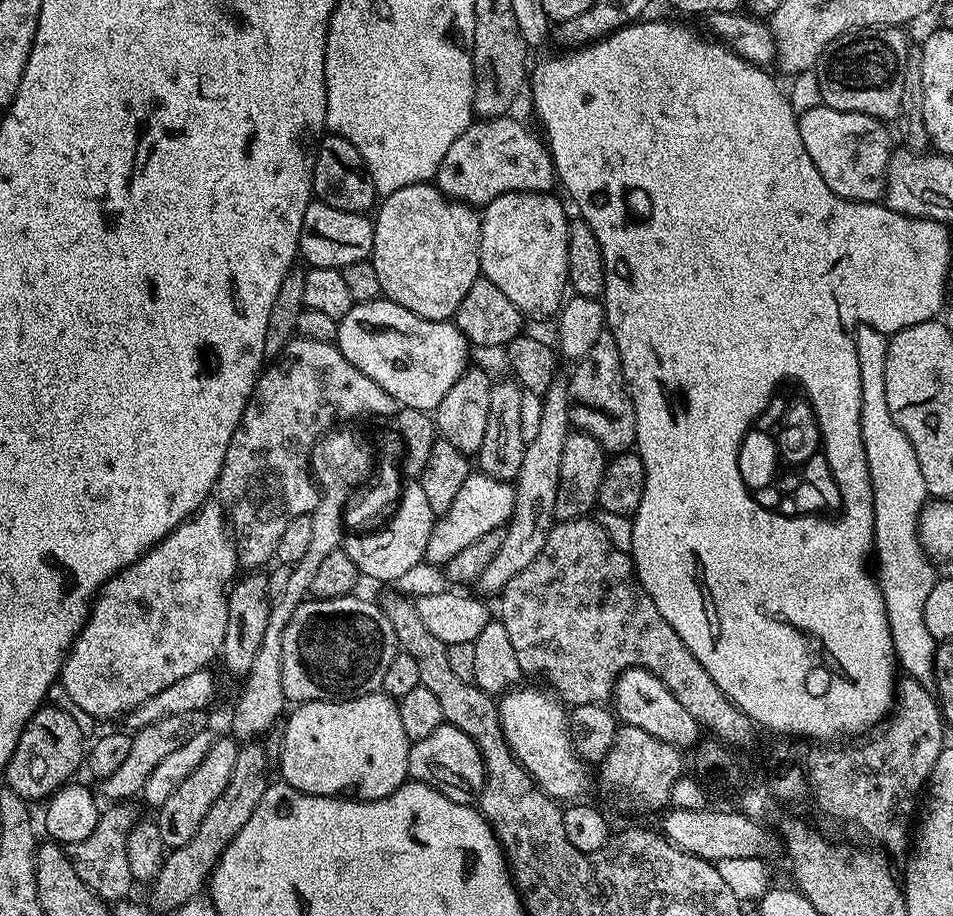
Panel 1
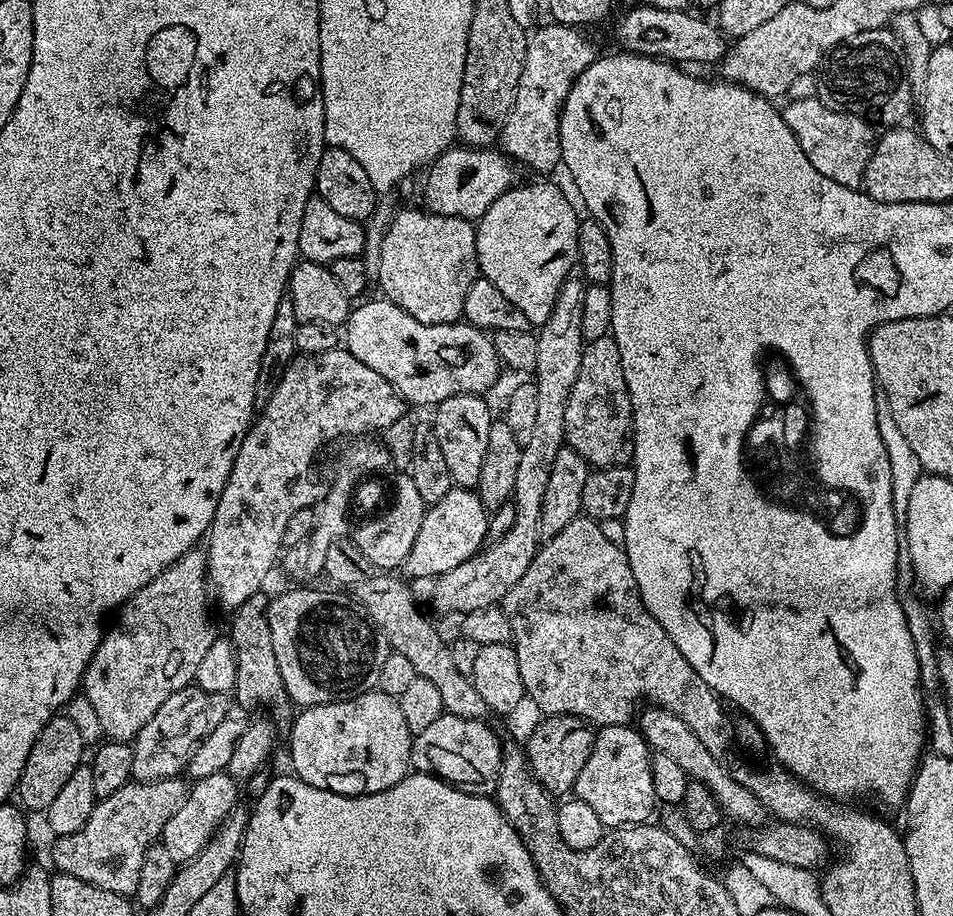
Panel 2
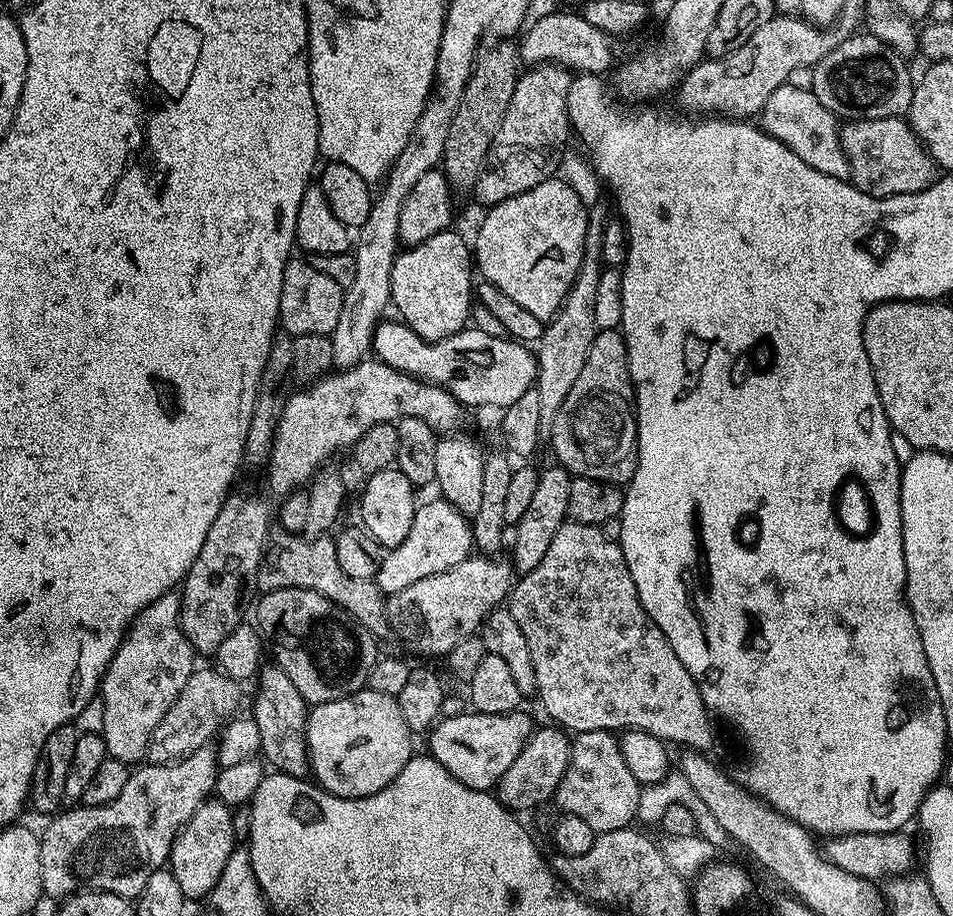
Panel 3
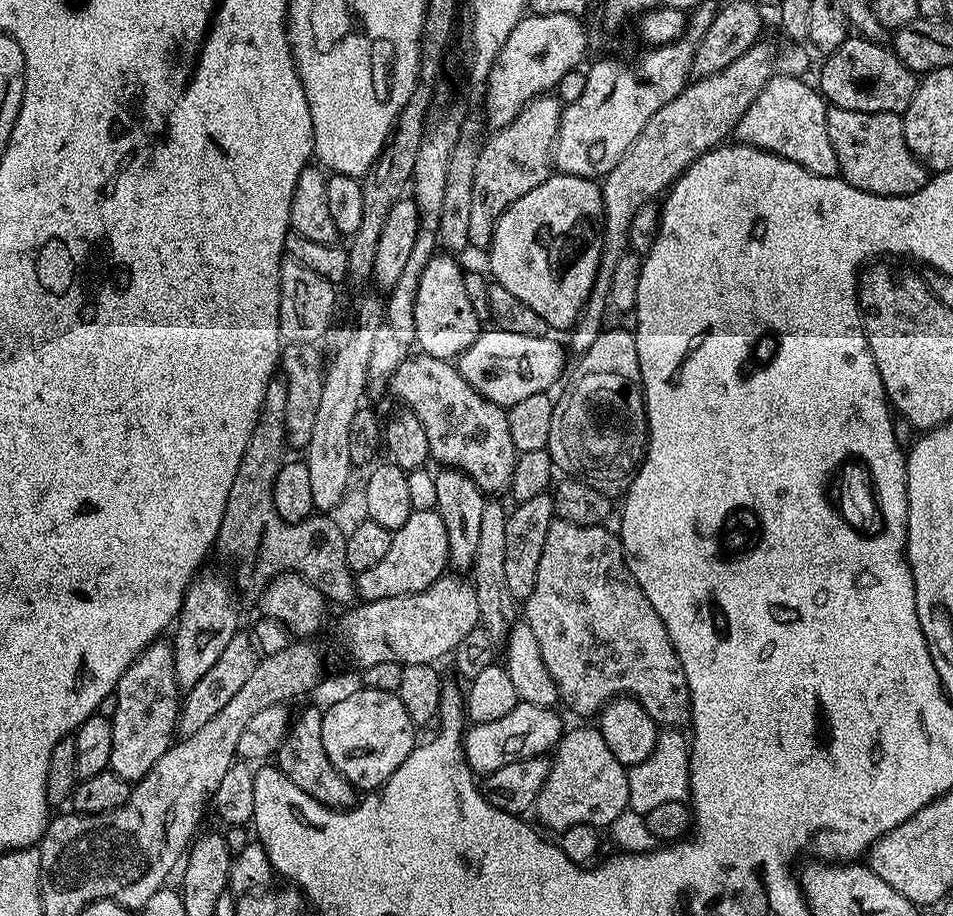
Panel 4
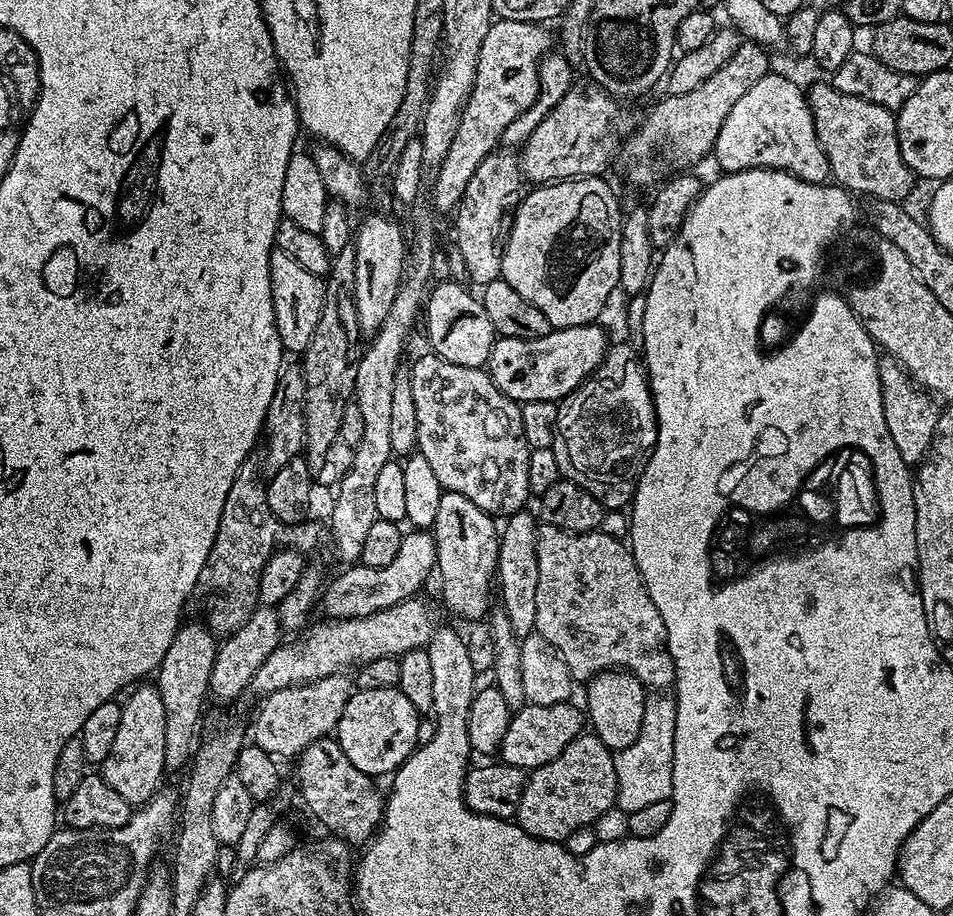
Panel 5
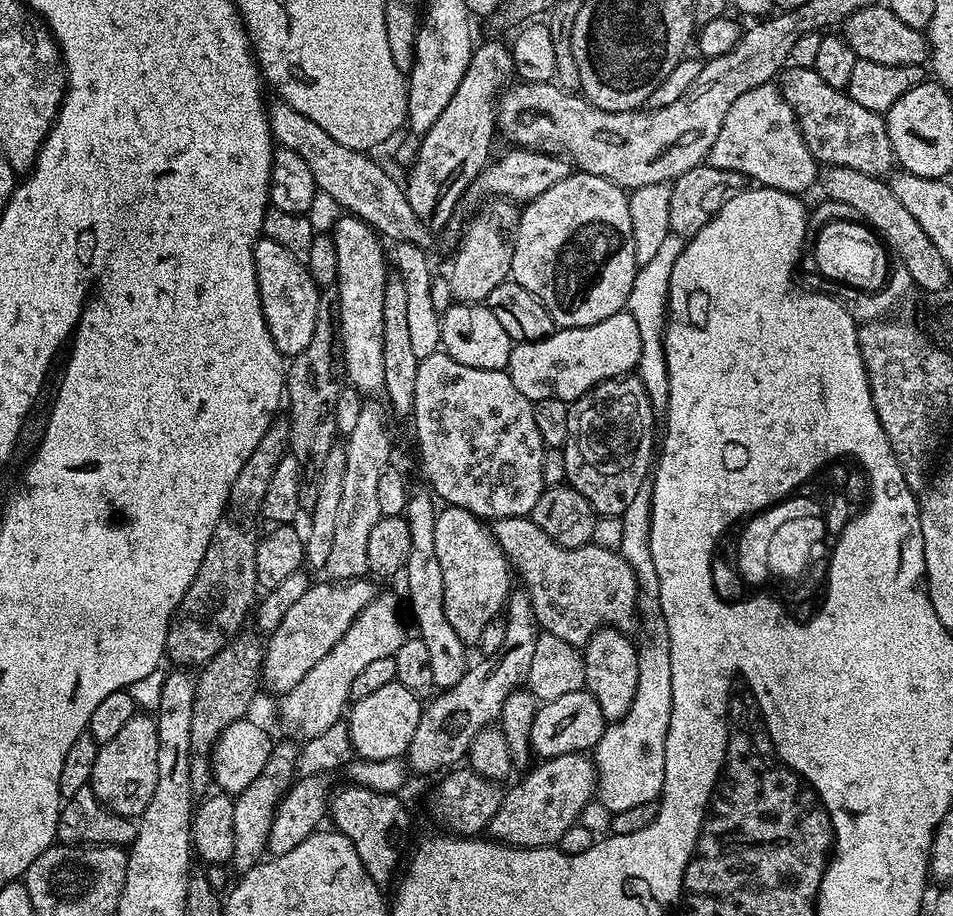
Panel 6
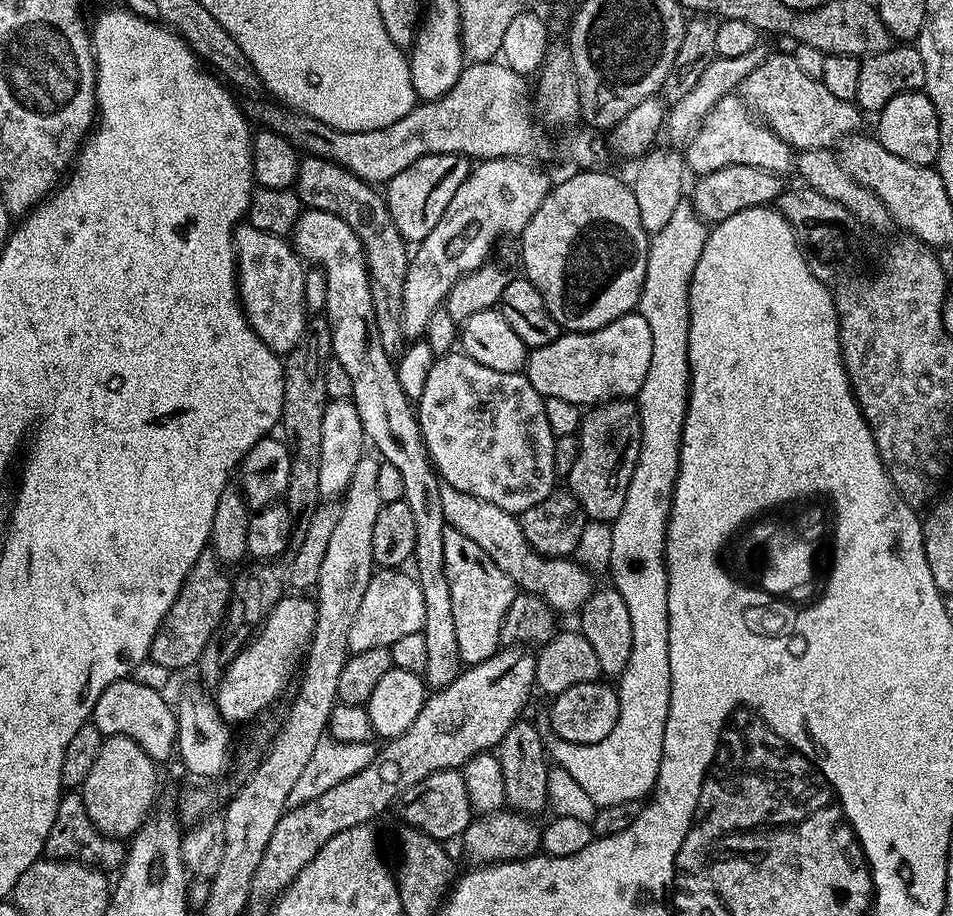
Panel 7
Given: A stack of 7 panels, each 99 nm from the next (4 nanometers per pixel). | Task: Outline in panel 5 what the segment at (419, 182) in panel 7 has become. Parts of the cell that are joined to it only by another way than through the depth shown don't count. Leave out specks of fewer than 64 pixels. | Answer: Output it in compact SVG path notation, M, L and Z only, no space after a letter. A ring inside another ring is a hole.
M497 19L490 26L485 40L482 41L482 50L478 50L478 70L474 86L460 115L458 130L454 130L454 142L450 142L447 158L434 172L436 181L432 184L431 207L437 213L451 213L455 209L466 190L466 182L474 178L474 170L478 170L480 163L491 152L497 151L510 122L530 110L532 103L538 98L540 59L548 55L554 44L553 33L551 36L544 28L547 27L543 23L530 20L514 22Z

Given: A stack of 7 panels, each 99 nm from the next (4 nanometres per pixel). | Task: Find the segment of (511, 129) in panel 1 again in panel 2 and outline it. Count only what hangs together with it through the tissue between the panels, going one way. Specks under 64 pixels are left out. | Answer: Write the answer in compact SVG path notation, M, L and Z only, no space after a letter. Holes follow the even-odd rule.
M453 146L427 165L423 207L439 216L461 216L479 222L490 206L517 183L517 165L495 147Z

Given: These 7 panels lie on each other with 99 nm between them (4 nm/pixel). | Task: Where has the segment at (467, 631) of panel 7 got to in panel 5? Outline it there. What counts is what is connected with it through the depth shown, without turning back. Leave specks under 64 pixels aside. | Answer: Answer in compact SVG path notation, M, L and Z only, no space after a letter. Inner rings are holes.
M444 492L442 502L438 502L438 514L434 514L431 534L436 543L436 567L444 581L440 584L440 592L444 595L444 604L464 622L480 622L485 619L488 608L488 595L493 595L496 567L498 566L498 550L500 549L500 532L498 524L488 513L478 510L470 498L454 492Z

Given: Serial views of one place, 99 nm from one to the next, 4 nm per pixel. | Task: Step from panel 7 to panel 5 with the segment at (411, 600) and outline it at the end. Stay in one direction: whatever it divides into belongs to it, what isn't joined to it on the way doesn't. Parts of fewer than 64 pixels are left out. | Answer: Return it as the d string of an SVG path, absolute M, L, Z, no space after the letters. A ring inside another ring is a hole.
M344 674L327 676L310 684L295 684L286 690L267 693L256 712L252 732L250 728L251 743L273 758L296 758L310 742L325 739L335 729L338 718L342 718L342 710L348 701L350 680L346 677Z

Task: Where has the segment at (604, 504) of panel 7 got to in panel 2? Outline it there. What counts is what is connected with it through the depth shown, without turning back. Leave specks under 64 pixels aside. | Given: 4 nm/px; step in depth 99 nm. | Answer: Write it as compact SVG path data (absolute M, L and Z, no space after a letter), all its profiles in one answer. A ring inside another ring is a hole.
M611 335L585 343L582 366L578 370L578 378L570 390L570 402L566 402L564 443L578 454L582 454L584 461L593 469L623 468L633 463L632 403L626 386L626 378L622 374L618 346L612 340Z

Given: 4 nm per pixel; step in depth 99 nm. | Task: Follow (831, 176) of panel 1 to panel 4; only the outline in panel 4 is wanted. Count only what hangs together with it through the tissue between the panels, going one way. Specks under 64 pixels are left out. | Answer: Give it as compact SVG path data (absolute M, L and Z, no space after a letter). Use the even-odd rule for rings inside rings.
M773 74L766 86L762 86L758 98L750 102L746 114L742 114L734 136L741 144L749 144L778 154L790 162L798 162L798 166L810 170L810 174L839 177L838 154L834 154L828 129L829 105L808 82L798 76Z

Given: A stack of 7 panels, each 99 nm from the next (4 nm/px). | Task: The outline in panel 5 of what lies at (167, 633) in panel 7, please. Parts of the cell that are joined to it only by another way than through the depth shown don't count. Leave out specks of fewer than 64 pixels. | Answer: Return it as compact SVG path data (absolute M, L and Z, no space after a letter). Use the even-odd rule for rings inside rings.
M249 458L238 470L230 494L226 494L226 506L222 506L214 546L210 546L206 566L202 566L202 574L198 574L194 600L204 607L202 620L208 631L217 637L226 637L254 614L258 606L260 575L278 546L291 546L297 552L311 554L315 548L327 545L329 540L329 529L315 524L312 518L291 526L280 523L268 505L268 489L258 471L257 461Z

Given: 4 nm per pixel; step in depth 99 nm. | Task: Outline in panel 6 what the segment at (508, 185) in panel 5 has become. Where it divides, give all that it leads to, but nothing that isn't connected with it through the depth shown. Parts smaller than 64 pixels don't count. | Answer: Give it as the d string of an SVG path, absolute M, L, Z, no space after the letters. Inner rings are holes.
M502 198L489 199L480 206L460 240L456 257L452 260L452 269L447 269L446 272L452 299L458 304L484 304L488 295L512 275L521 209L515 203Z

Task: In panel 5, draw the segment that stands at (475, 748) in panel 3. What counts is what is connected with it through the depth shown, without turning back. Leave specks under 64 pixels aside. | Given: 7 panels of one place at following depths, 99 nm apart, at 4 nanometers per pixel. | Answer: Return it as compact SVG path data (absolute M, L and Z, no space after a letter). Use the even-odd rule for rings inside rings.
M572 702L554 706L525 703L524 707L515 709L510 726L506 726L506 738L500 743L499 759L510 766L531 770L558 758L561 750L586 728L585 713L574 705Z

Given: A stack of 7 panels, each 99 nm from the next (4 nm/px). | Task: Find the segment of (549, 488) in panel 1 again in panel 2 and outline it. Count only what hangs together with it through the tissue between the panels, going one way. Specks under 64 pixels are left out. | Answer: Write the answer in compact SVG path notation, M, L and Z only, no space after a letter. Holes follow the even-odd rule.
M579 266L572 268L560 287L554 310L550 318L539 325L538 362L534 373L534 383L538 390L536 420L530 439L522 445L518 458L518 474L514 481L511 503L516 505L514 526L502 538L491 541L471 556L462 566L446 570L446 574L435 577L432 588L432 604L440 612L463 614L499 605L505 594L526 574L526 566L536 557L536 550L542 541L540 538L540 518L542 516L542 497L546 494L546 481L554 466L554 457L558 450L565 447L566 402L570 402L570 390L578 378L582 366L585 339L582 334L582 304L586 281L584 271Z

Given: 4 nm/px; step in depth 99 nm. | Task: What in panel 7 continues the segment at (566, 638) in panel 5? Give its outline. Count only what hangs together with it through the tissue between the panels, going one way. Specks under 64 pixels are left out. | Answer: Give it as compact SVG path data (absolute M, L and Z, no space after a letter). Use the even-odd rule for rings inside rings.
M447 486L441 487L442 514L445 525L458 534L466 534L477 546L482 546L490 558L494 558L494 566L502 570L515 582L517 589L533 596L541 596L552 611L579 613L581 607L591 598L594 591L593 573L572 558L562 556L544 556L534 551L530 542L526 542L526 534L522 534L519 519L513 513L502 510L502 506L494 506L494 502L486 502L482 498L474 498L470 494L462 494Z

